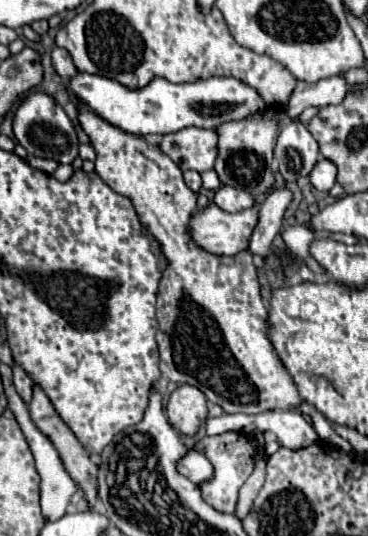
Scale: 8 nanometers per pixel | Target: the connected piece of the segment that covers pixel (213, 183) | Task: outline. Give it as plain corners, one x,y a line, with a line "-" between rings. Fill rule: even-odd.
215,170
203,172
203,174
201,174
201,178
203,178
203,188
205,188
205,190
217,190
217,188
221,186
219,176
217,176
217,172
215,172

